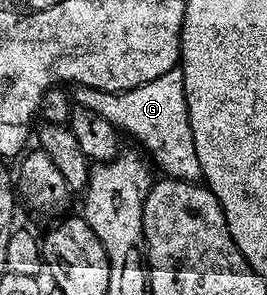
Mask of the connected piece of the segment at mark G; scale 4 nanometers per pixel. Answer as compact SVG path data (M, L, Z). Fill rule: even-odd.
M180 67L171 69L142 86L128 89L125 93L108 93L95 87L79 85L72 90L71 97L78 106L95 111L95 114L109 120L118 130L125 133L127 131L131 136L137 137L138 143L142 145L140 148L148 154L156 168L158 165L162 169L160 172L164 176L180 181L202 180L199 155L195 151L195 139L191 135L191 119Z

